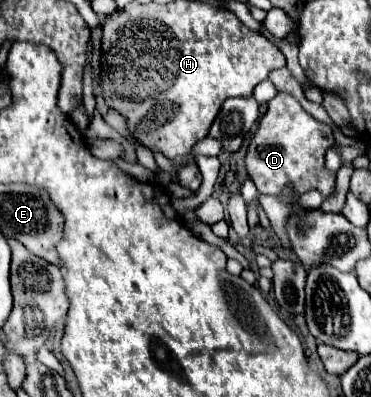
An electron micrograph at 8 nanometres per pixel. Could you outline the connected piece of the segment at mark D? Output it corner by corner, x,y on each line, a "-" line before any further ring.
280,91
272,101
268,101
268,109
248,145
248,177
262,195
280,195
286,187
292,187
296,195
316,189
324,199
328,199
336,193
336,173
330,173
324,163
326,149
332,145
332,129
306,113
290,93

